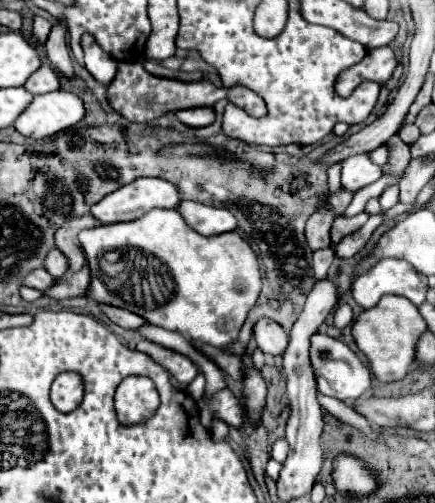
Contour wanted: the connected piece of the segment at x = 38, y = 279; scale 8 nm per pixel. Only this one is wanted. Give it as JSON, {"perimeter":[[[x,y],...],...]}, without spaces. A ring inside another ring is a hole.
{"perimeter":[[[41,268],[41,270],[33,270],[33,274],[29,274],[29,278],[25,278],[23,284],[37,290],[47,290],[49,286],[55,284],[55,278],[45,268]]]}

